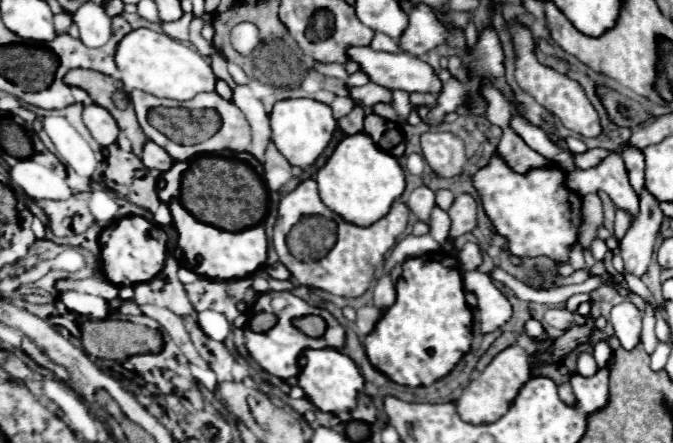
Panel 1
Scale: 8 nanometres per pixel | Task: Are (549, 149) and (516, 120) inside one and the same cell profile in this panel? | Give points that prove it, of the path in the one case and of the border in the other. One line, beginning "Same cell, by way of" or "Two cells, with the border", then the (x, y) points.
Same cell, by way of (534, 132)

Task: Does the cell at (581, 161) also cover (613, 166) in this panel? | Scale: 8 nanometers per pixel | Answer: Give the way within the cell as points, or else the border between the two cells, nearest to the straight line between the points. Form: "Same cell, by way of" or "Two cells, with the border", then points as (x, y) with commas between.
Two cells, with the border (576, 169), (582, 171), (593, 169), (595, 166), (600, 165), (600, 163), (604, 161), (605, 158), (608, 158), (614, 151)

